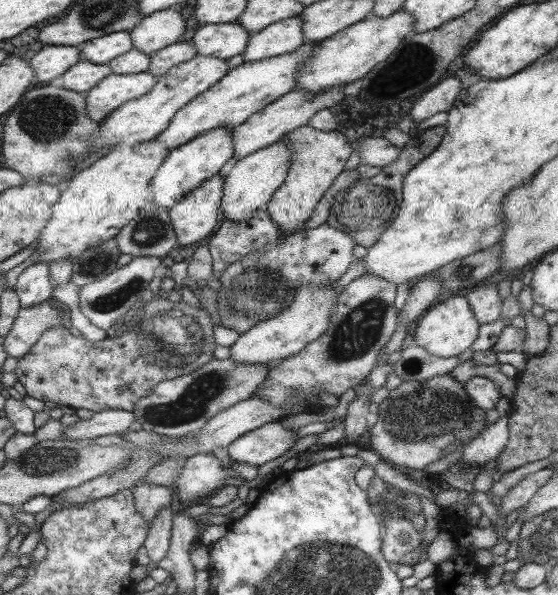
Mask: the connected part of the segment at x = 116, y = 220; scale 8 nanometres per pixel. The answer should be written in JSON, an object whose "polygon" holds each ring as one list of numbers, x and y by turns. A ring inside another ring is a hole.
{"polygon":[[156,140,143,141,143,143,139,143,133,147,129,147,129,145,117,145,117,147,113,147,111,151,107,151,102,158,94,162,88,168,79,171,79,173,75,173,72,177,67,181,67,184,62,187,61,195,59,196,58,203,53,207,53,216,50,219,50,223,47,224,47,227,43,228,42,235,39,235,37,243,37,247,35,247,35,252,31,255,31,261,33,264,35,263,47,263,51,264,53,261,59,261,59,259,67,259,67,257,76,258,79,255,85,253,86,250,92,249,93,247,99,246,101,243,105,241,110,241,114,239,119,232,122,231,122,228,125,228,127,224,130,223,131,220,134,220,135,217,139,215,139,212,142,211,142,208,145,208,149,203,153,203,153,189,151,187,151,182,154,177,158,175,159,168,162,167,163,162,167,159,167,156,170,155,170,150,167,149,167,143,159,142]]}

